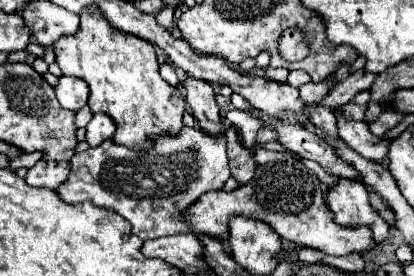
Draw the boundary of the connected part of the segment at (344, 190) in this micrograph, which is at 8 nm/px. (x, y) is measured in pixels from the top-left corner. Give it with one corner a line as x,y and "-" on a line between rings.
339,180
327,196
327,206
335,214
335,222
345,228
367,226
373,232
373,242
381,246
389,238
389,224
373,210
367,198
367,188
355,180

